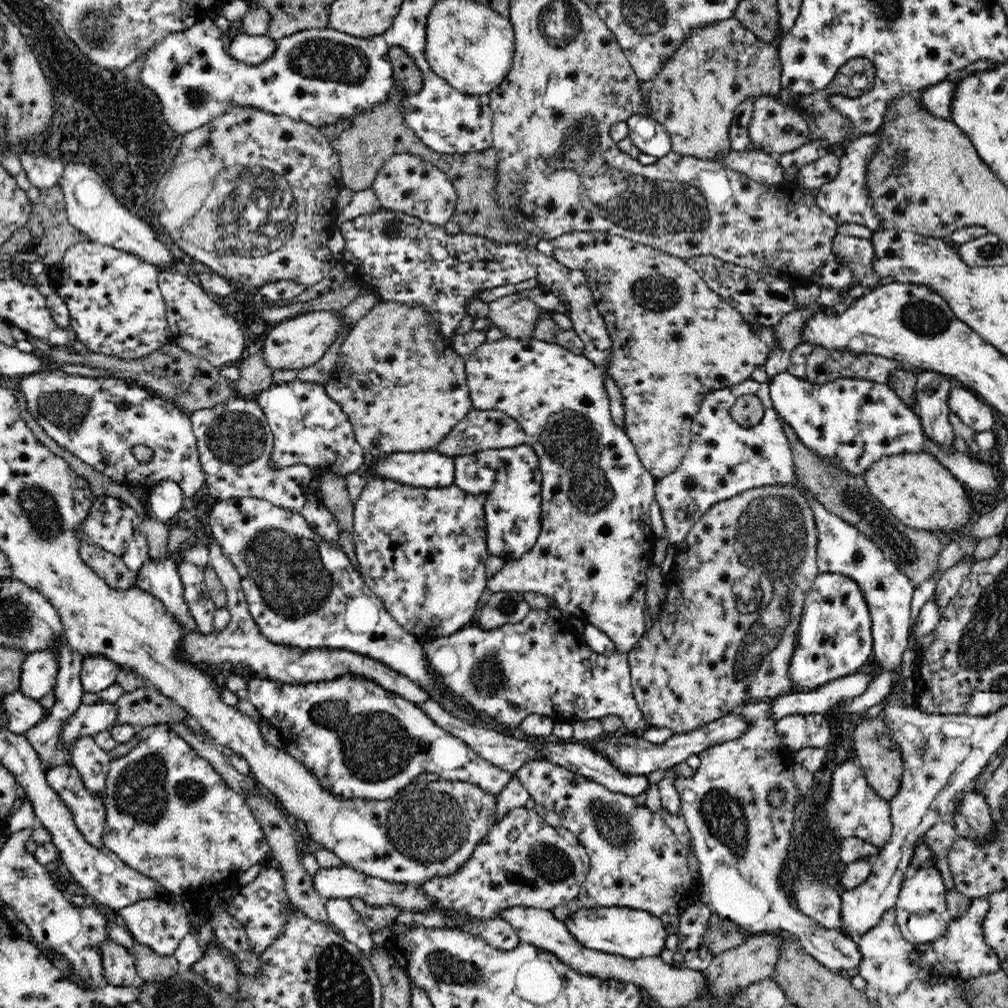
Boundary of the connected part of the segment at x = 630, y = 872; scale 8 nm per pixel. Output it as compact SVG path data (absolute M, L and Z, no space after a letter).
M546 759L528 761L514 775L535 802L558 814L560 825L576 835L580 844L587 850L591 865L577 896L584 907L627 906L634 910L645 910L660 918L662 914L680 916L696 898L698 880L693 879L690 873L688 850L678 841L678 837L666 824L661 813L653 812L644 803L638 805L632 796L611 792L602 787L602 784Z

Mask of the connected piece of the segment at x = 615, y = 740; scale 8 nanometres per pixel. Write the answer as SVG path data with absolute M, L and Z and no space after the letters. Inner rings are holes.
M735 711L728 716L720 718L715 722L703 725L686 734L672 735L664 744L652 744L644 737L637 737L633 733L621 731L615 736L599 736L592 739L593 750L605 756L622 774L628 776L648 775L654 770L671 768L674 765L684 762L691 754L704 755L704 751L715 744L741 737L746 733L750 725L744 721L744 716Z

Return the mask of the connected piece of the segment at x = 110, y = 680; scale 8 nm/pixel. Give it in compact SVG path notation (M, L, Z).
M86 656L81 670L81 686L86 693L98 694L116 683L119 665L104 656Z

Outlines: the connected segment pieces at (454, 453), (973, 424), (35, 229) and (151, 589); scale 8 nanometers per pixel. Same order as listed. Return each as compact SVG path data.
M473 408L446 434L435 451L449 457L457 457L486 449L515 449L525 443L528 443L528 436L522 429L522 425L514 417L499 410L483 411Z
M954 386L950 389L947 405L952 413L957 414L960 420L976 433L992 431L993 408L973 391Z
M60 184L52 189L40 190L39 202L34 205L32 216L27 220L26 231L31 234L29 247L33 247L38 255L39 261L46 267L60 262L72 246L80 242L89 241L88 235L78 231L70 224L66 213L66 204L63 196L63 190Z
M170 557L148 559L137 573L135 586L160 599L168 613L188 632L198 632L183 595L183 584L178 575L177 563Z

